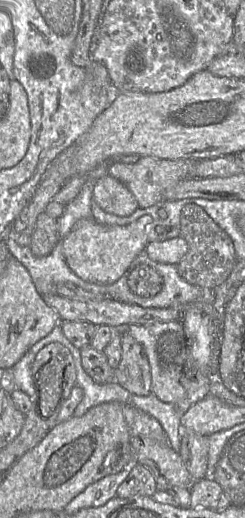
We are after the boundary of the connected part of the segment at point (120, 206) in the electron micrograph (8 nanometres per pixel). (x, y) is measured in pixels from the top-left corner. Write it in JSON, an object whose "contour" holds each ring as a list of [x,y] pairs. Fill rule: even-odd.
{"contour":[[[105,175],[93,183],[92,202],[117,216],[129,216],[139,208],[129,189],[115,178]]]}

